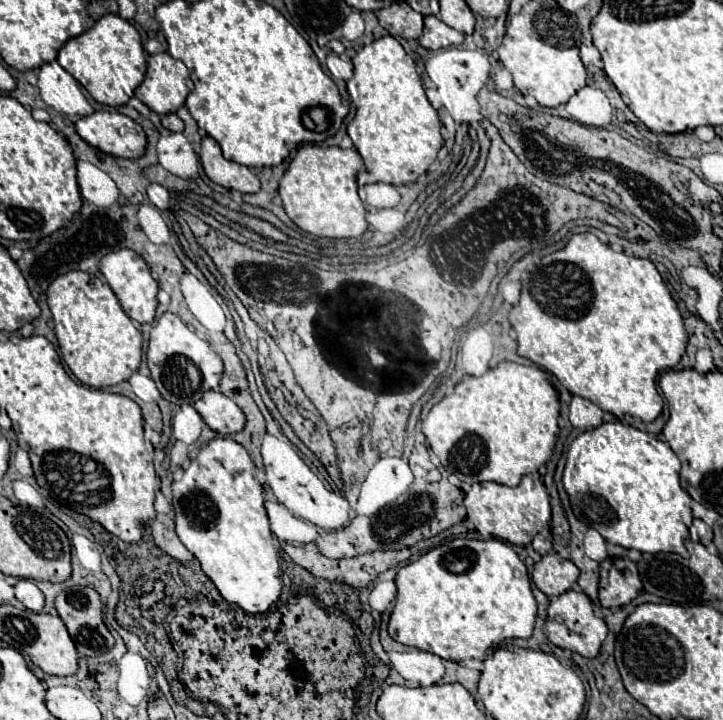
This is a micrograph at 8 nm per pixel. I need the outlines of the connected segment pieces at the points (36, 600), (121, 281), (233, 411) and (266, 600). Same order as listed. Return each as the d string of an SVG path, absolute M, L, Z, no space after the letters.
M19 579L15 585L15 597L33 613L39 613L45 605L45 597L31 579Z
M119 249L119 251L111 251L107 253L101 263L99 269L107 283L111 285L113 293L117 295L123 311L139 323L151 323L155 319L155 309L157 309L157 291L159 285L157 281L151 277L151 271L147 267L147 263L143 261L141 255L137 255L133 249Z
M207 391L197 403L195 409L203 417L203 421L217 433L217 435L231 435L245 427L243 411L223 393Z
M215 437L191 461L179 481L173 481L175 525L181 543L199 559L203 573L217 585L227 603L239 605L245 613L265 613L281 595L279 553L273 545L269 519L263 507L263 487L255 479L255 465L247 449L233 439Z

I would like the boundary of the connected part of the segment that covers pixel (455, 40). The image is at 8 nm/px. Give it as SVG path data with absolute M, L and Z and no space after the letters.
M427 15L425 17L425 29L423 29L423 35L419 37L419 43L429 51L437 51L437 49L443 49L443 47L461 45L463 39L465 39L463 33L451 29L439 17Z

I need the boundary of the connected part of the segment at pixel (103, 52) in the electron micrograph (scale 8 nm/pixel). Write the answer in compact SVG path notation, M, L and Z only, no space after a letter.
M103 15L89 31L79 37L69 39L59 55L57 63L69 71L91 95L95 101L111 107L125 105L131 97L135 87L143 81L147 69L147 55L141 47L139 31L119 15Z

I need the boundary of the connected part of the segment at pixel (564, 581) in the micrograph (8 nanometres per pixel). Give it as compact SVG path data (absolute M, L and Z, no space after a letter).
M553 551L541 557L541 561L535 563L533 569L533 583L547 597L557 597L565 593L567 589L571 589L577 577L579 569L569 559L563 559Z

